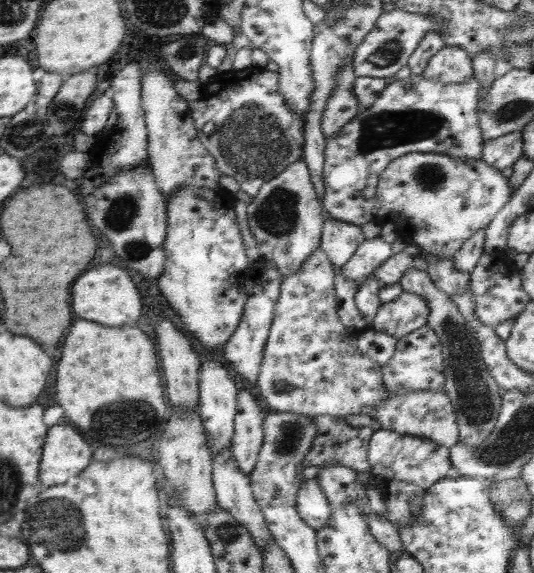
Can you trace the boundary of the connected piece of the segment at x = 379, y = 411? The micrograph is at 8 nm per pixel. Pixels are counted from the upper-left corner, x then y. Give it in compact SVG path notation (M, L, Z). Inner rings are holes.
M318 247L301 266L282 280L280 297L274 307L274 316L268 335L256 381L256 389L261 399L267 403L268 411L298 413L310 417L330 415L369 415L374 422L381 423L383 430L409 434L433 440L449 449L459 443L458 425L451 398L443 391L403 390L392 396L385 388L380 376L380 366L370 357L363 355L357 347L359 333L347 329L337 315L334 286L335 267L327 254Z

